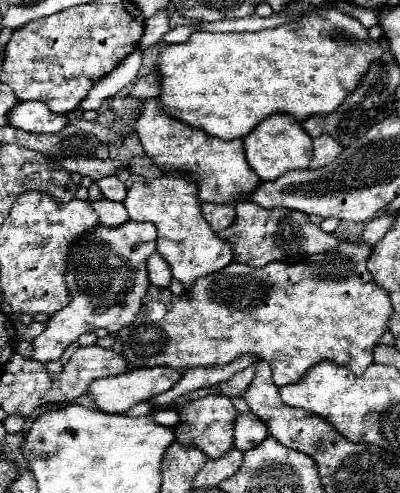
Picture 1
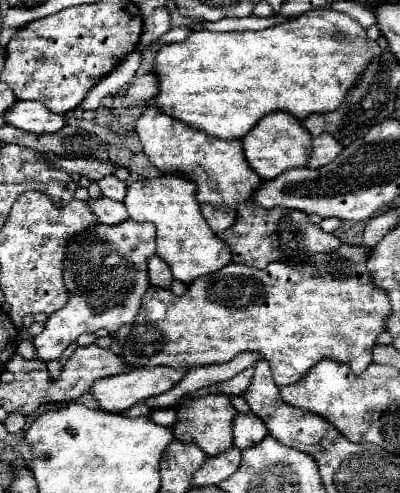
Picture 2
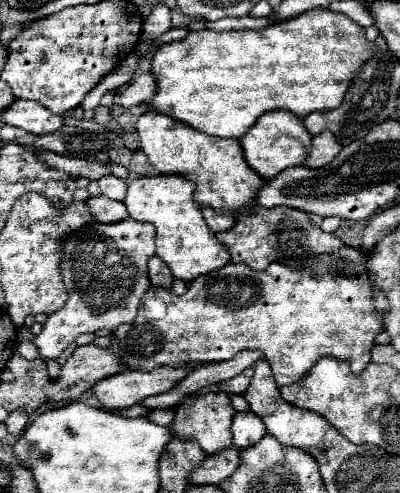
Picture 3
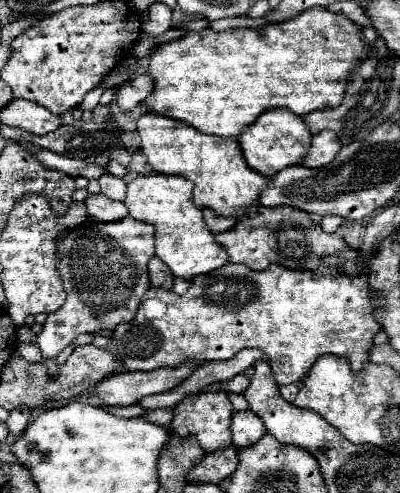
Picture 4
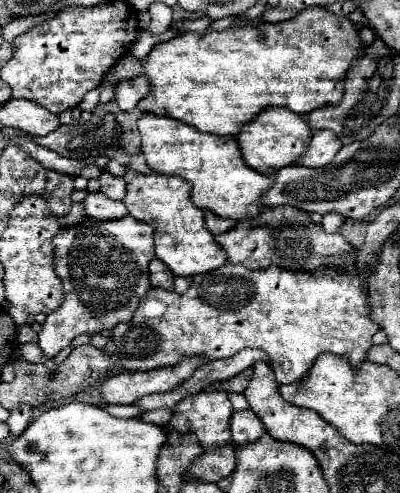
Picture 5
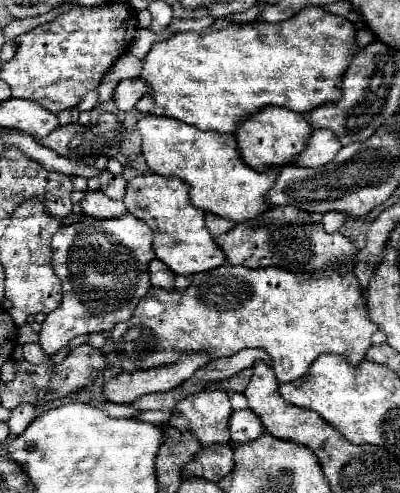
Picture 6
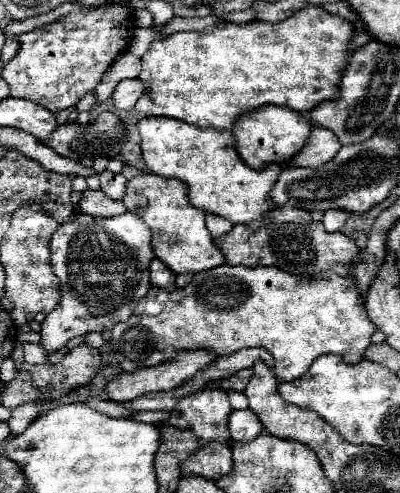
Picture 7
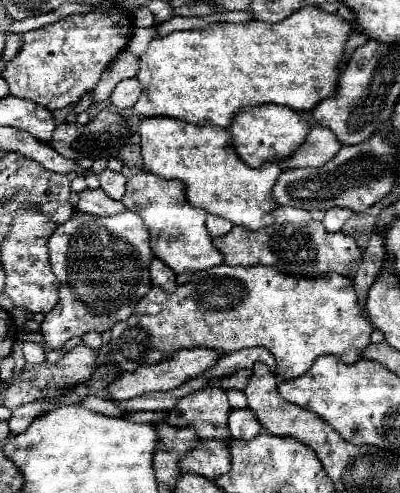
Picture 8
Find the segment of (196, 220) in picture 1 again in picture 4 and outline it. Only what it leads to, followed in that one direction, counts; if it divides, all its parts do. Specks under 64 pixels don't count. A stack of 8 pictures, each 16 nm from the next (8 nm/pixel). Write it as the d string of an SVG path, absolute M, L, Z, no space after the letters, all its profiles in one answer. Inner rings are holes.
M136 176L128 182L128 194L124 204L132 218L148 222L156 228L156 256L168 264L174 276L192 278L212 272L228 262L226 250L214 240L202 218L202 210L192 202L192 184L180 176Z

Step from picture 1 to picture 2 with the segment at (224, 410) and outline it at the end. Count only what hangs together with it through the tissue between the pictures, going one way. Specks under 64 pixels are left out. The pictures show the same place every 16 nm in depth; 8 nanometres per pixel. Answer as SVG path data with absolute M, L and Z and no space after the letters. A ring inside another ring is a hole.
M206 394L200 398L188 398L182 406L176 408L176 416L178 416L178 420L172 424L172 432L178 440L182 440L182 442L196 440L198 446L208 456L216 456L232 446L232 420L236 416L236 410L228 396Z

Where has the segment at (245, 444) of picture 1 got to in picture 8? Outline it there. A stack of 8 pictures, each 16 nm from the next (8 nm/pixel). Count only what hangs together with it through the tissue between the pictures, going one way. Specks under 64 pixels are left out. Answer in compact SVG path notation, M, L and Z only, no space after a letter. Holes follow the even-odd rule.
M244 408L244 410L232 410L230 418L228 418L228 428L230 428L230 436L232 438L244 438L250 440L260 432L260 422L256 420L254 412Z

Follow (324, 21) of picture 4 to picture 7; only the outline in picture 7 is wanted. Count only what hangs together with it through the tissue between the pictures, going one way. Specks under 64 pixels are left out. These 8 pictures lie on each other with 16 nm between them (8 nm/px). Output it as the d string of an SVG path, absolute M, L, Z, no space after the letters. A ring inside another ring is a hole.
M320 6L302 8L288 20L276 24L260 24L254 20L246 24L214 24L202 32L174 32L162 40L154 40L142 56L138 80L144 86L144 94L134 110L140 116L170 116L200 128L212 126L220 130L230 130L238 114L264 104L308 112L316 104L336 98L340 74L348 64L346 44L352 32L354 26L348 20L324 12Z

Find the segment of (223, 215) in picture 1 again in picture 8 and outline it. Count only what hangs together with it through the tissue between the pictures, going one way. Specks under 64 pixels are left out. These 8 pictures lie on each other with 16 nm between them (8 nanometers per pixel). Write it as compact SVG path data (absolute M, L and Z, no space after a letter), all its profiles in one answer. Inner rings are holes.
M208 214L208 218L206 218L206 228L208 228L212 238L228 234L232 230L232 226L234 226L232 222L228 222L228 220L220 218L220 216L214 216L214 214Z

